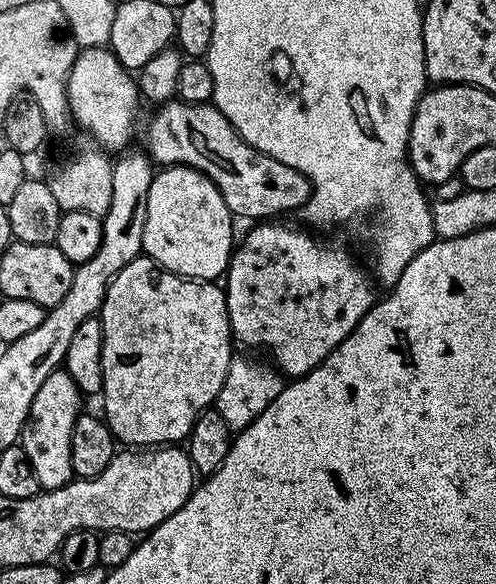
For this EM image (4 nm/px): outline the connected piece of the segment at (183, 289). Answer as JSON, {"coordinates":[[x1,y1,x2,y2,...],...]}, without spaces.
{"coordinates":[[142,257,123,265,119,273,111,281,107,293,103,297,103,305,99,312,101,328,103,329,103,385,101,395,105,399,103,418,113,433,118,444,128,445,133,449,157,449,162,445,177,445,188,440,191,429,202,411,210,410,216,404,219,389,223,389,223,381,227,377,229,362,235,358,234,344,231,342,229,330,229,314,225,304,225,292,216,282,184,279,160,267,154,259]]}

